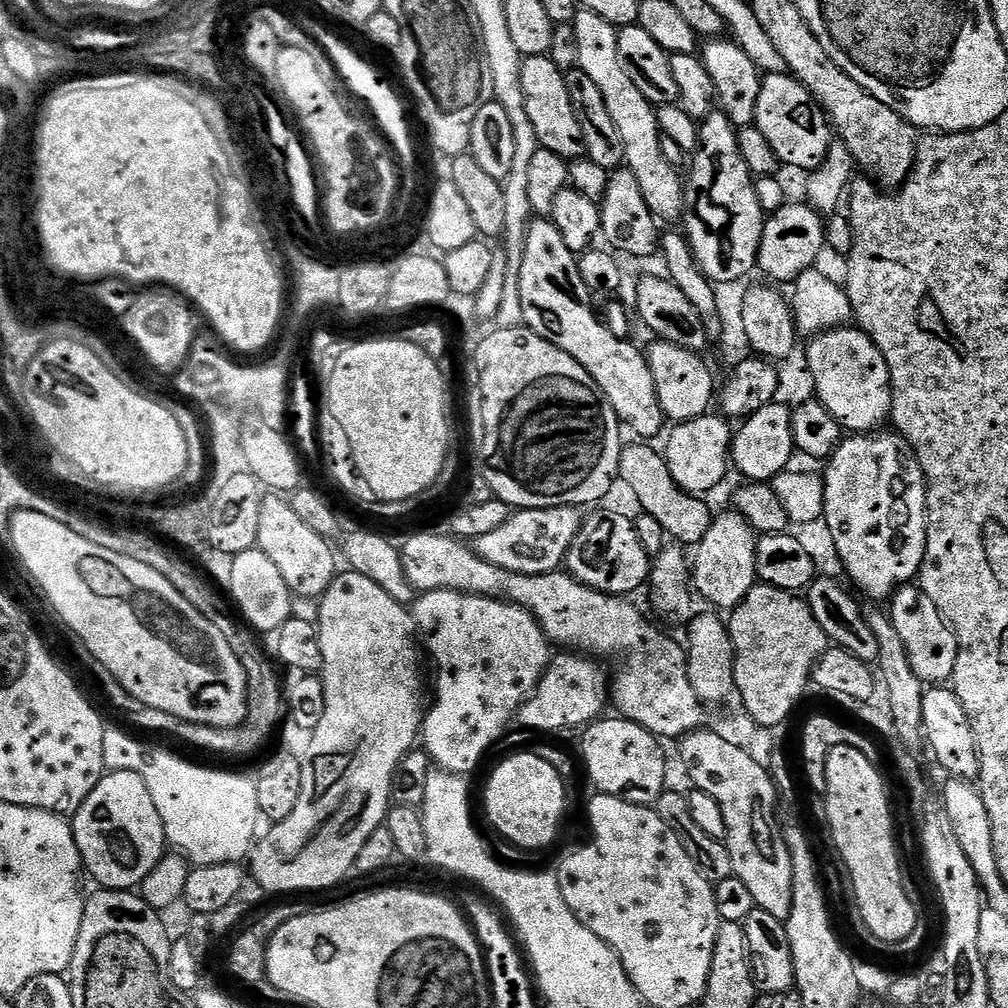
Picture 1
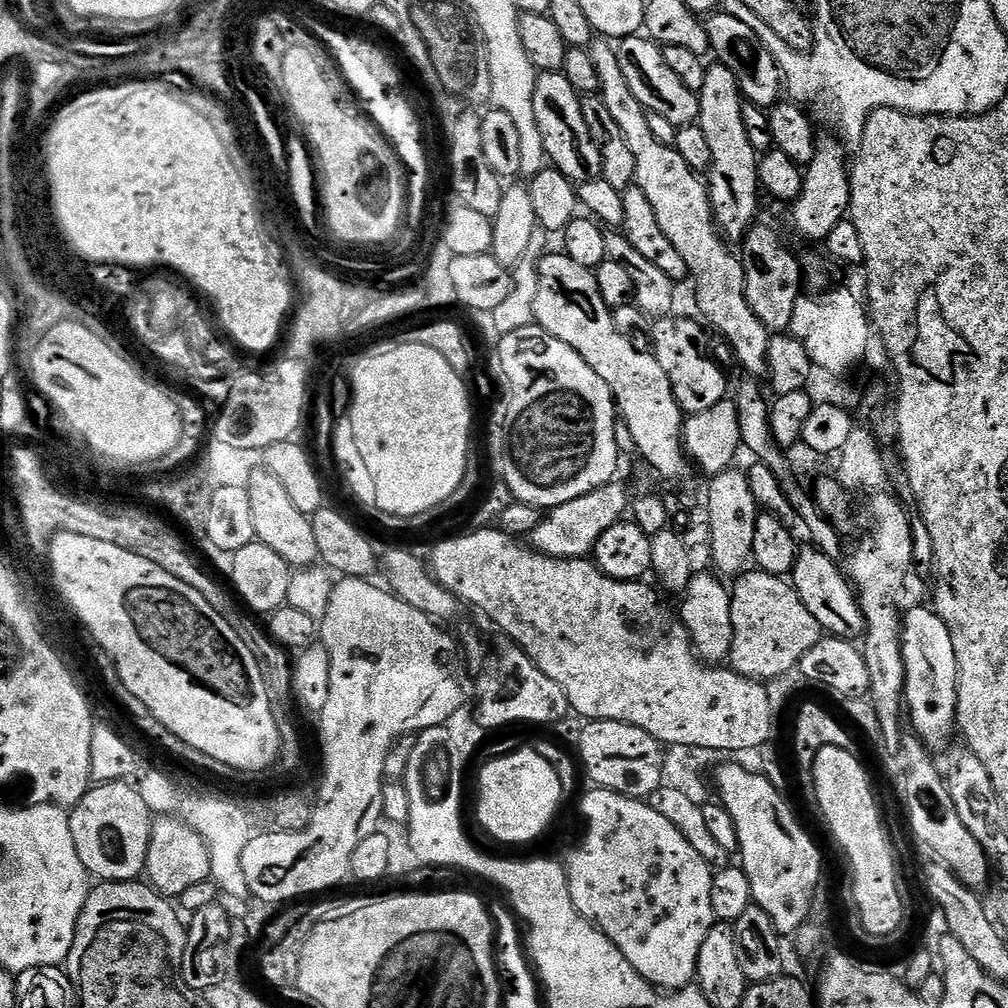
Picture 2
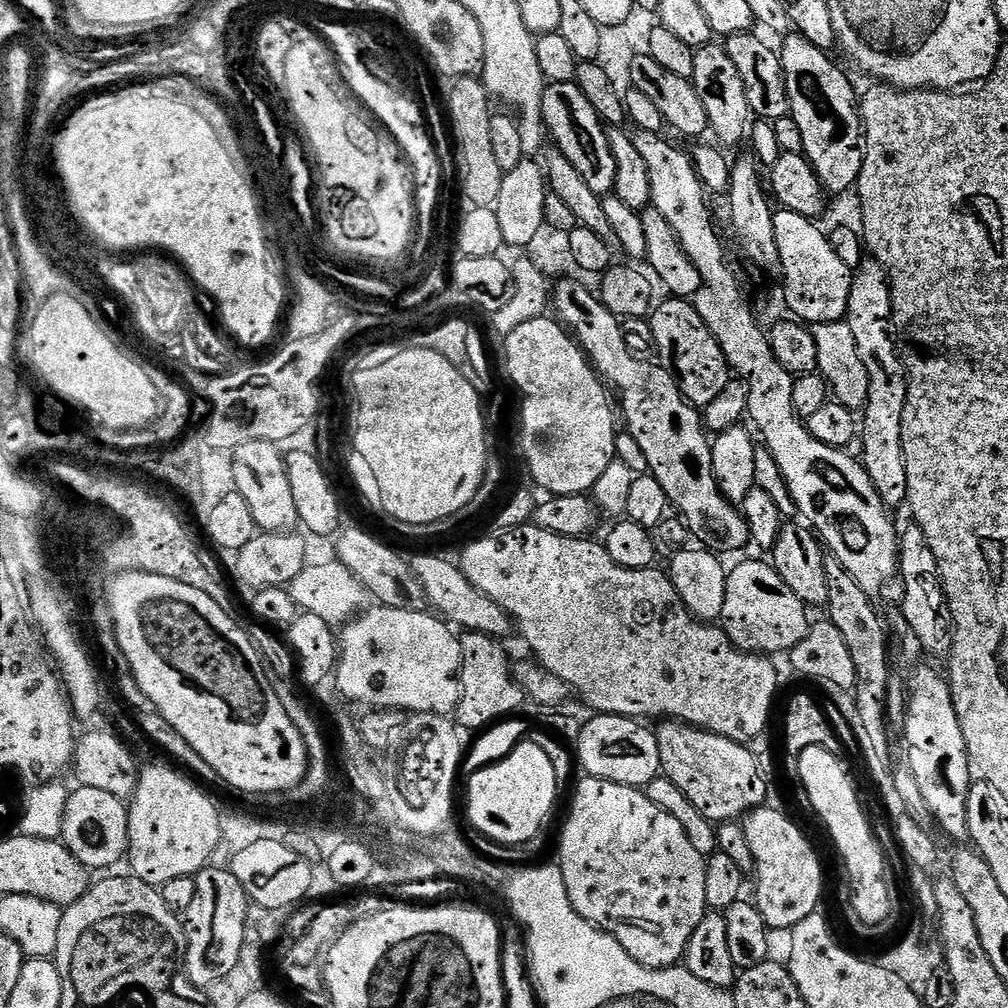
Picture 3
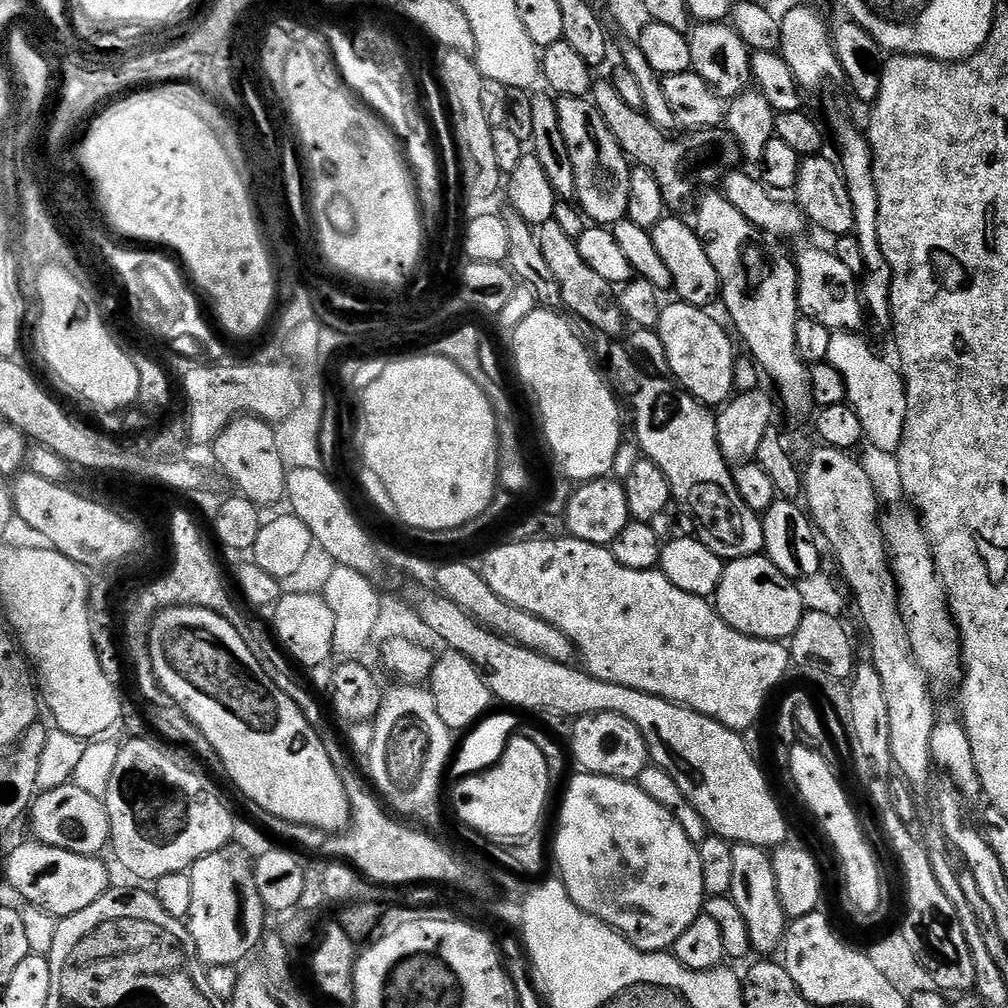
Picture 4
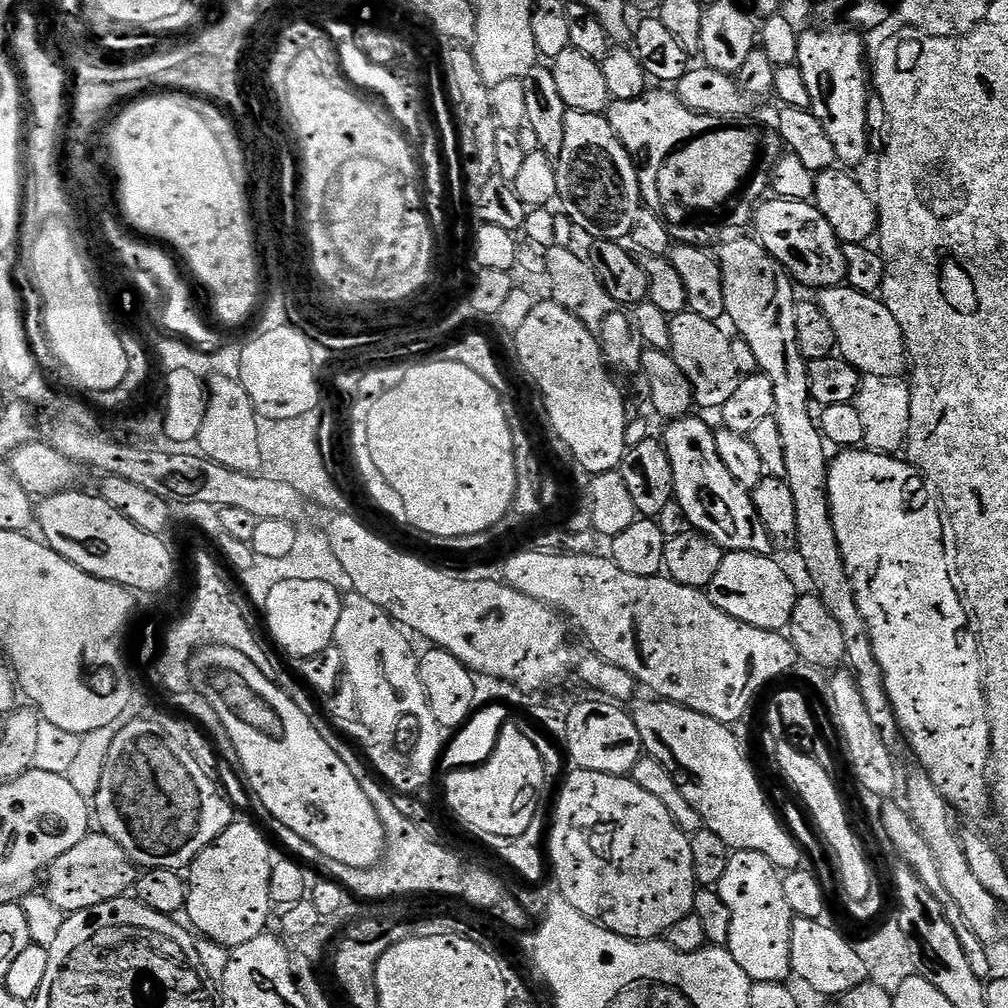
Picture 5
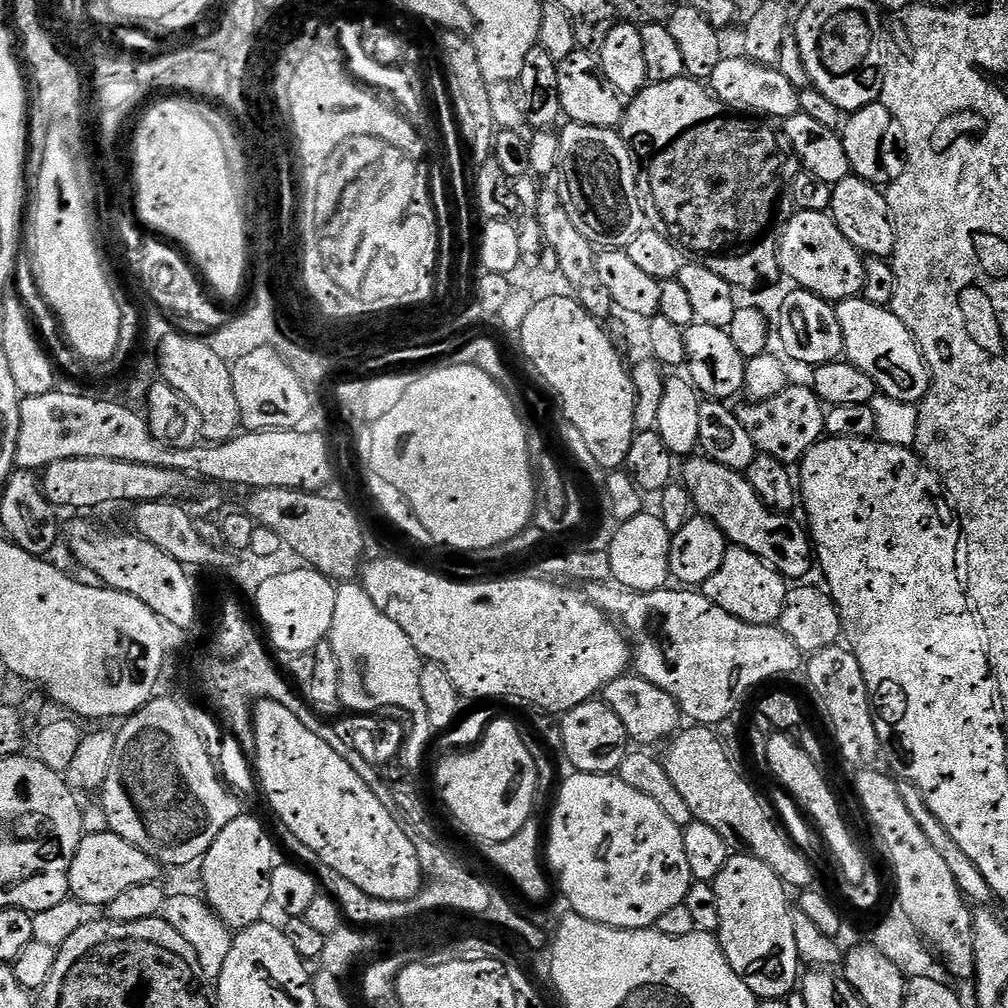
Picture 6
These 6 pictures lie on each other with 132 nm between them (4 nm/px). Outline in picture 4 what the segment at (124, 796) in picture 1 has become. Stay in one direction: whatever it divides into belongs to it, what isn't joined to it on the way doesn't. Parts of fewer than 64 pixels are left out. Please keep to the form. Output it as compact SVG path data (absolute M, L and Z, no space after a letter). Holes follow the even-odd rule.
M71 782L60 784L49 792L41 791L33 800L30 809L32 832L39 843L54 846L62 850L70 850L83 856L100 856L103 848L109 847L110 818L106 814L106 806L101 797L86 794L86 790L78 790Z

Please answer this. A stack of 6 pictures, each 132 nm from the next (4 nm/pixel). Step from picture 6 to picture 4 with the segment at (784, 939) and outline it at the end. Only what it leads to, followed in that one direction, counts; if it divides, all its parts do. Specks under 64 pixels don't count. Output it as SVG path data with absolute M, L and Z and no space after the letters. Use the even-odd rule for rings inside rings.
M732 844L734 856L734 878L730 881L730 893L734 906L742 913L746 926L750 926L750 942L753 949L760 954L772 954L781 947L784 933L790 923L784 915L778 898L777 879L774 878L771 855L765 849L749 844Z

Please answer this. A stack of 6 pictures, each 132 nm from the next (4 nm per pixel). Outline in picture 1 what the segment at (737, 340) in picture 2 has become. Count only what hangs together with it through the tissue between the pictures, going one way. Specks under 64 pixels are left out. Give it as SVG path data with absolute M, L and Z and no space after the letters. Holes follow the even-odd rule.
M587 10L577 11L574 21L574 39L576 42L576 62L579 71L586 74L586 78L591 78L602 90L602 98L606 102L606 110L610 110L610 118L622 138L624 147L624 164L638 178L638 186L642 186L642 198L646 198L646 206L650 206L652 215L661 221L672 220L681 215L684 211L684 193L686 191L685 181L679 176L677 169L669 163L668 159L662 154L660 145L660 122L658 112L654 105L630 82L630 74L622 70L622 58L618 58L618 28L611 24L606 18Z

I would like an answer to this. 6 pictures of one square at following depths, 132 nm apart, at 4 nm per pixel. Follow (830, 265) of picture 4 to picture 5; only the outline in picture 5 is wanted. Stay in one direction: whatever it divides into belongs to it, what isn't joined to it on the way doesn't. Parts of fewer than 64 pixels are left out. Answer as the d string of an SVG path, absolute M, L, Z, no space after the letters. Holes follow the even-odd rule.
M847 286L823 289L819 296L820 309L826 318L830 318L830 326L834 326L836 347L846 362L853 364L864 376L891 380L903 377L909 371L908 344L883 299L867 296Z

